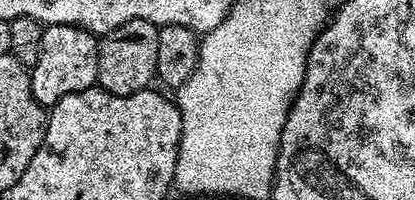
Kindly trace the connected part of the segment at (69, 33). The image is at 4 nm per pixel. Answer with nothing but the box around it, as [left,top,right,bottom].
[30,25,99,108]

